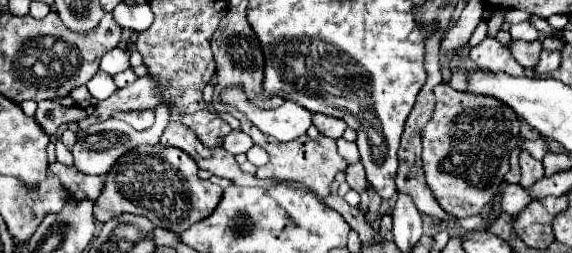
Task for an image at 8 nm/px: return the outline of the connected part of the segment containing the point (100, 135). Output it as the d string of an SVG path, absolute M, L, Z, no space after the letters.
M160 102L156 106L156 124L144 132L134 132L132 126L128 126L126 122L108 118L104 122L96 122L92 124L88 130L80 130L78 132L78 140L72 148L72 156L74 156L74 166L82 172L82 174L106 174L110 170L110 164L114 164L114 160L118 160L118 156L126 154L130 148L136 148L138 144L158 144L164 128L170 122L170 114L168 114L168 106L164 102Z

